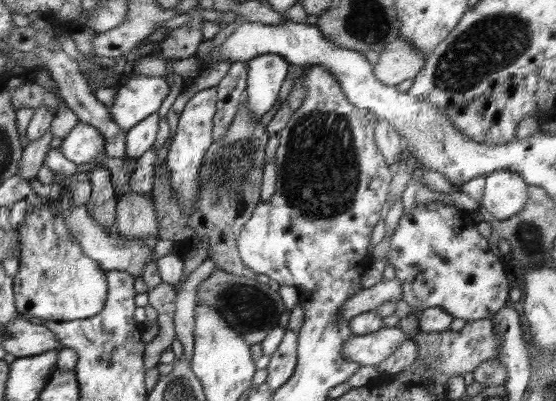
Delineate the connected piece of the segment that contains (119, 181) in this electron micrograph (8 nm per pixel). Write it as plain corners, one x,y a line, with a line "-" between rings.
106,156
99,161
87,162
87,164
78,164
76,172
91,172
95,167
104,165
111,173
115,195
119,197
123,196
125,193
129,193
129,188
131,188
129,186
129,182
131,181
135,163
135,158
120,160
120,158
111,158
110,156

